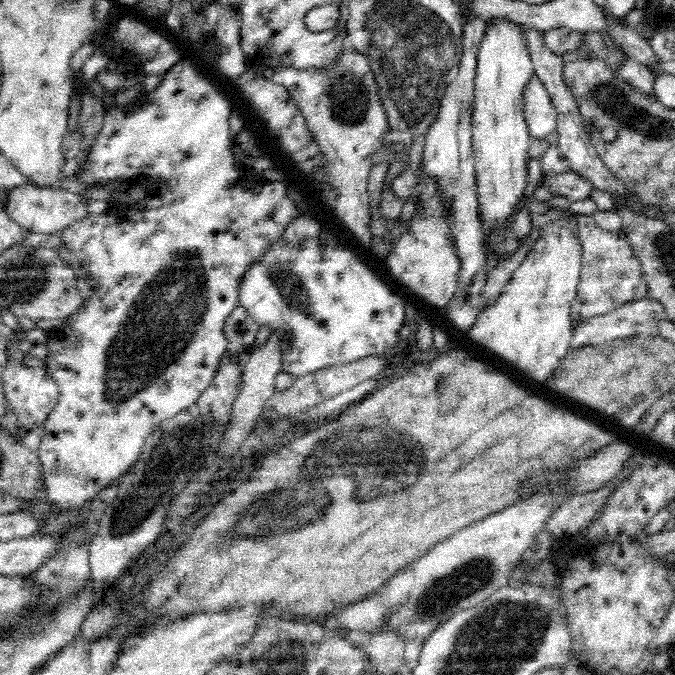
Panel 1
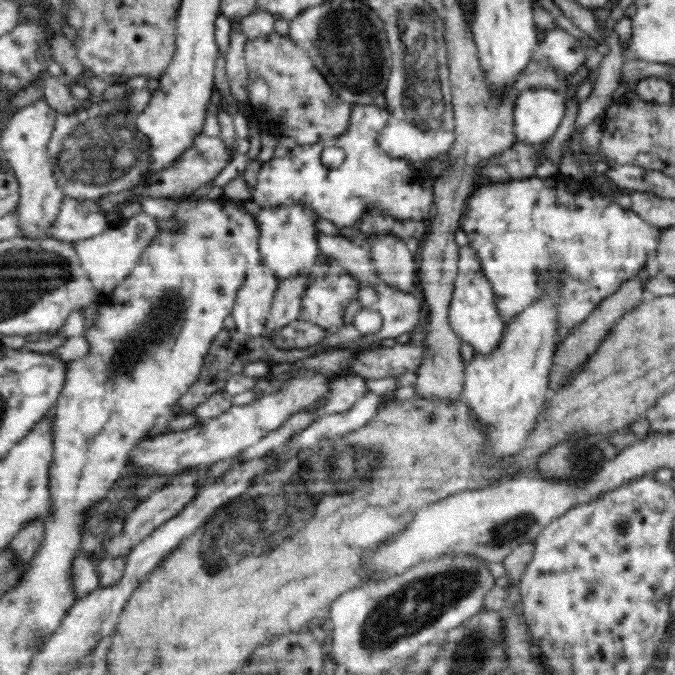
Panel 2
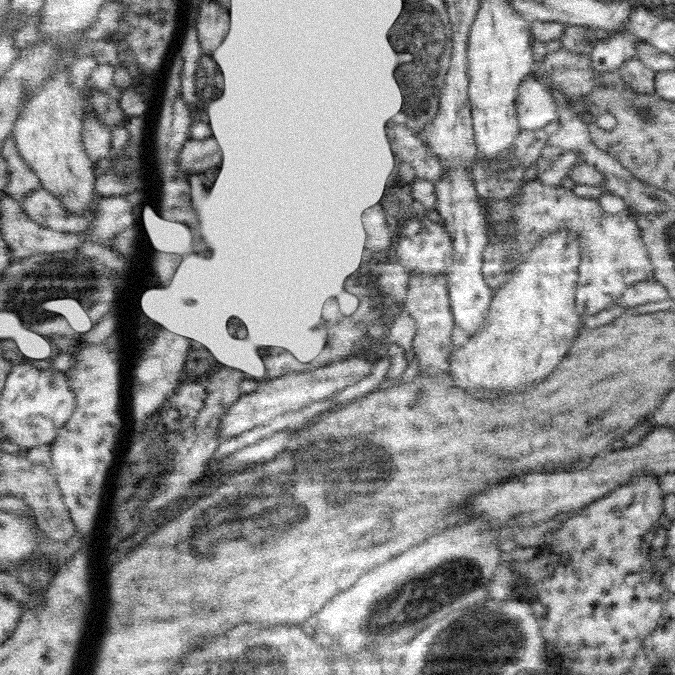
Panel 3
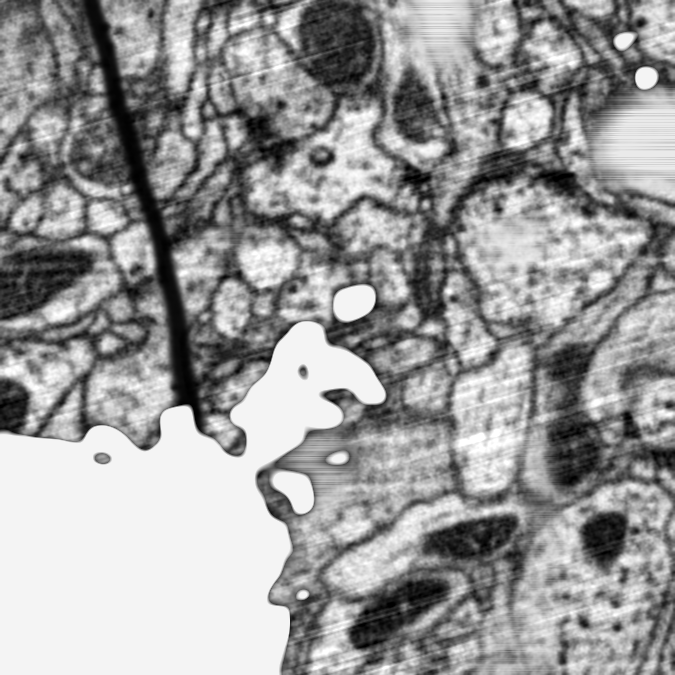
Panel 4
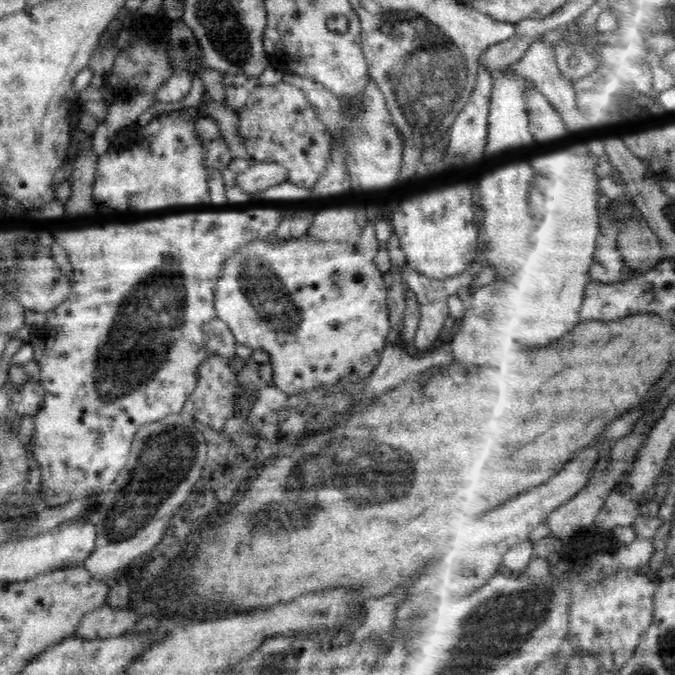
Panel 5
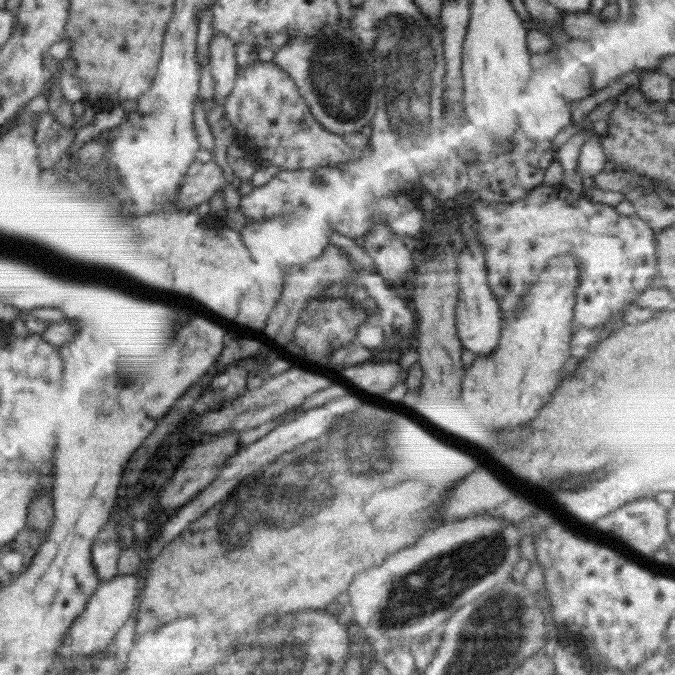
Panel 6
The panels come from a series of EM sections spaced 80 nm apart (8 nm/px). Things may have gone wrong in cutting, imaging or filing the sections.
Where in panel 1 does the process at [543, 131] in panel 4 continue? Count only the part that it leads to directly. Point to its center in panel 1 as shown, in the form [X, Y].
[538, 111]

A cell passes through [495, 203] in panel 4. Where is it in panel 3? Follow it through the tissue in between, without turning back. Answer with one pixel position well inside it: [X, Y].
[613, 257]

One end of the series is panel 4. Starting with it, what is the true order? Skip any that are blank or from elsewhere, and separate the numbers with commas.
4, 2, 6, 3, 1, 5

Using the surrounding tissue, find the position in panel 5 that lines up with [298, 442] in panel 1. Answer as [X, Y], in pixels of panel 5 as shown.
[286, 451]

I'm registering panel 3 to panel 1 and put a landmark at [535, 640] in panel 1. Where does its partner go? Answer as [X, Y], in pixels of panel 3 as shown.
[518, 646]

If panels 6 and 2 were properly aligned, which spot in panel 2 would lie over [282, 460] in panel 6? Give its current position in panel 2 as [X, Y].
[266, 482]

